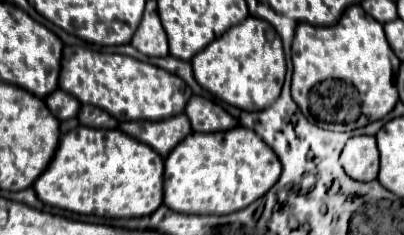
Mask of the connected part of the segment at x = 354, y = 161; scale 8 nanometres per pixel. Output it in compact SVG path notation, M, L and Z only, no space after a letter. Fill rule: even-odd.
M354 136L346 142L340 164L344 172L358 182L370 182L378 176L378 148L374 136Z

